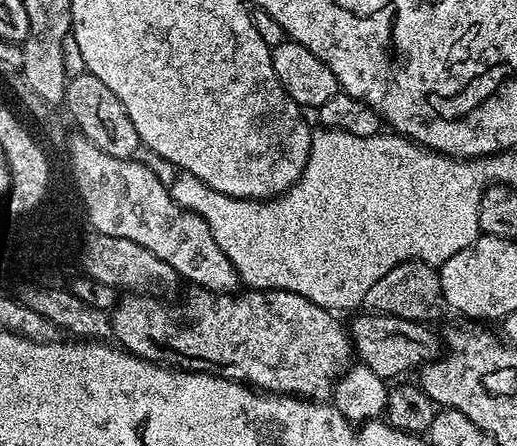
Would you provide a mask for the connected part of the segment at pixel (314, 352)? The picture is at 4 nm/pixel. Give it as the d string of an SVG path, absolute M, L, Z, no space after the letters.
M198 288L190 293L194 294L187 296L183 306L169 306L164 302L166 300L145 292L127 293L110 314L117 345L138 358L163 366L215 374L234 382L244 382L262 392L311 400L329 399L338 379L351 365L350 332L338 319L341 317L320 304L312 304L312 300L296 292L246 288L235 294L215 294L212 290Z

